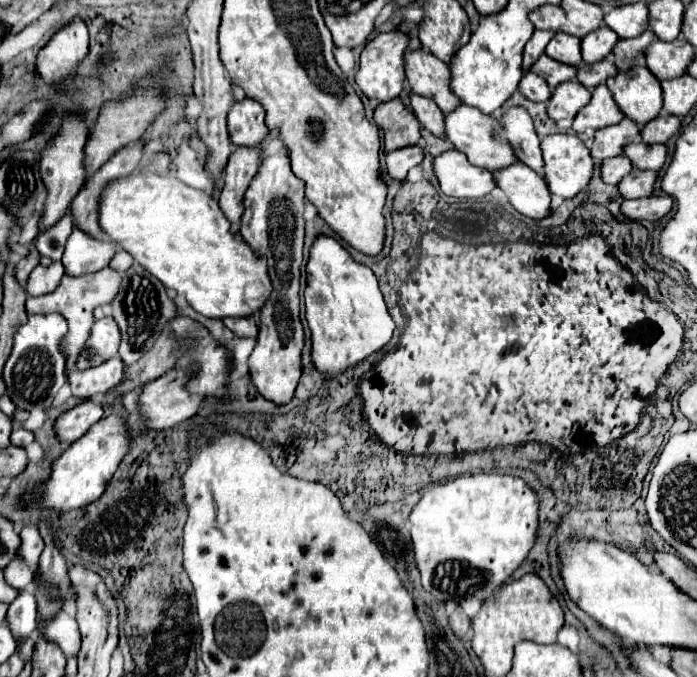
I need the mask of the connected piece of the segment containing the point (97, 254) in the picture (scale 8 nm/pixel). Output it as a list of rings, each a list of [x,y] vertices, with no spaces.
[[[74,228],[66,242],[62,264],[66,268],[66,274],[82,276],[98,272],[100,268],[108,266],[114,254],[116,254],[114,242],[100,242],[82,232],[80,228]]]

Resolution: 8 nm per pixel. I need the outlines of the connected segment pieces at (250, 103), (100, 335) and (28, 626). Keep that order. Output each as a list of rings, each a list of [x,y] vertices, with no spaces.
[[[244,98],[228,114],[228,132],[230,140],[236,146],[256,146],[268,134],[264,122],[264,106],[254,98]]]
[[[104,316],[92,324],[90,336],[76,360],[78,370],[100,366],[102,362],[114,358],[120,346],[120,330],[112,316]]]
[[[28,586],[26,590],[20,592],[20,596],[10,604],[6,624],[14,636],[16,642],[22,642],[30,638],[36,630],[36,600],[34,600],[34,588]]]

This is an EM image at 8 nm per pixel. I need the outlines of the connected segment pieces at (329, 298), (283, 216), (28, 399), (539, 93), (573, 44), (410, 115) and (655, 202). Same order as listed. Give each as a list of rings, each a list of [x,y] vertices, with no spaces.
[[[318,236],[310,250],[306,274],[308,286],[304,290],[304,304],[306,320],[312,332],[312,364],[322,378],[328,380],[358,366],[372,352],[386,346],[396,324],[386,308],[372,270],[356,264],[340,242],[328,236]]]
[[[282,146],[276,154],[264,156],[244,194],[240,236],[254,248],[256,254],[264,254],[268,258],[268,270],[274,286],[268,304],[260,310],[262,324],[258,344],[248,358],[248,368],[256,392],[276,406],[286,406],[292,400],[302,374],[300,350],[304,346],[304,332],[298,318],[298,290],[304,250],[304,204],[304,182],[290,168],[288,148]]]
[[[60,312],[54,314],[28,314],[28,322],[14,334],[14,348],[4,364],[6,394],[18,408],[30,410],[32,406],[52,406],[58,388],[66,384],[66,356],[62,354],[62,340],[68,334],[68,322]]]
[[[534,72],[526,74],[520,80],[520,92],[524,96],[528,96],[528,100],[534,100],[534,102],[548,102],[552,96],[552,92],[550,92],[548,84],[542,80],[542,76],[536,76]]]
[[[556,32],[550,44],[546,46],[546,54],[558,62],[578,66],[582,64],[582,52],[580,52],[580,38],[566,34],[566,32]]]
[[[392,98],[376,106],[374,122],[384,130],[384,150],[396,150],[402,146],[418,144],[420,136],[420,122],[416,120],[414,112],[404,106],[400,98]]]
[[[648,196],[648,198],[638,198],[638,200],[624,200],[622,204],[622,214],[636,222],[662,220],[670,210],[672,210],[670,196]]]

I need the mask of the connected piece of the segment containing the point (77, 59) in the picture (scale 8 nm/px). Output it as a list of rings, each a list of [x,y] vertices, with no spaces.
[[[74,16],[38,52],[36,68],[42,80],[50,86],[66,80],[70,74],[76,72],[80,62],[88,56],[88,48],[90,48],[90,36],[86,22],[80,16]]]

